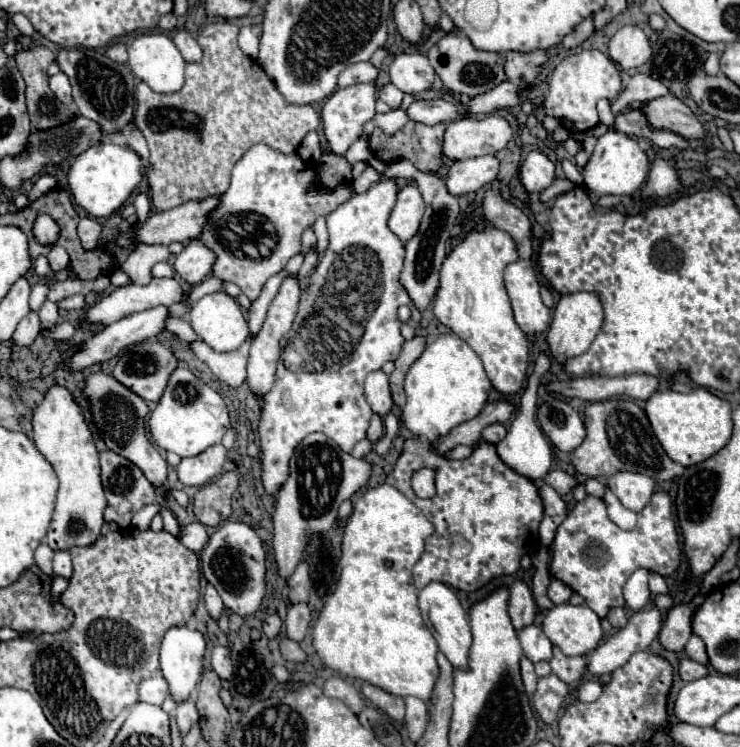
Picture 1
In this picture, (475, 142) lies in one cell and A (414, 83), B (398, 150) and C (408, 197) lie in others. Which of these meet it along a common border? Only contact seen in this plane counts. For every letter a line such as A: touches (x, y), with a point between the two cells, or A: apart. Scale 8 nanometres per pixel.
A: apart
B: touches (442, 143)
C: apart

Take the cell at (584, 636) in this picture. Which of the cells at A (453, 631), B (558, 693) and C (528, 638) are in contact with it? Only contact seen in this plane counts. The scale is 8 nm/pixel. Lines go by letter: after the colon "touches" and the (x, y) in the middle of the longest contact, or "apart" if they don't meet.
A: apart
B: apart
C: touches (545, 634)

